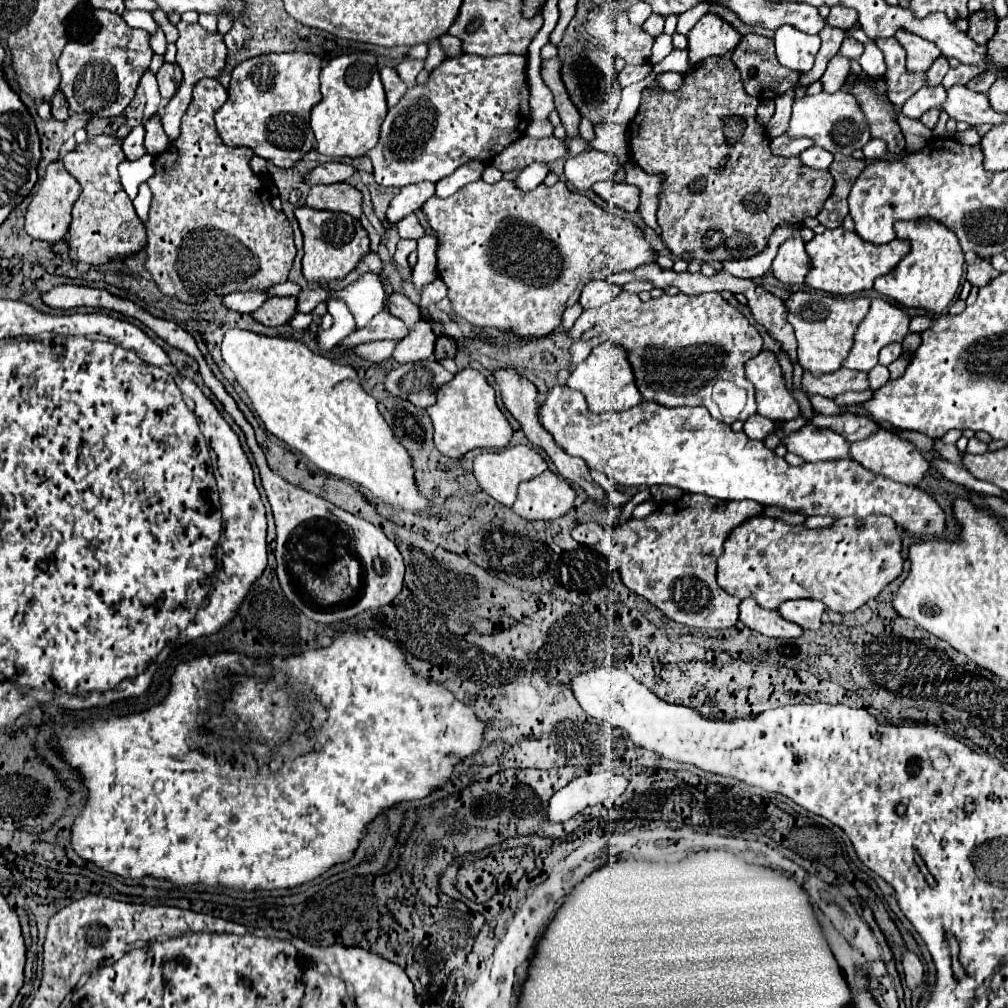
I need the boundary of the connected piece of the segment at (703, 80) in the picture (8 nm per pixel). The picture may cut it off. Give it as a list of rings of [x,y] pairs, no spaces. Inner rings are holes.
[[[712,56],[706,58],[698,64],[692,64],[686,74],[682,74],[684,84],[676,92],[668,92],[662,88],[644,88],[642,90],[642,102],[638,108],[636,118],[628,124],[630,132],[630,150],[632,150],[632,162],[636,162],[644,172],[648,174],[658,174],[662,172],[666,176],[662,184],[662,194],[660,194],[660,206],[658,206],[658,226],[660,226],[660,238],[664,244],[672,250],[676,256],[692,256],[704,262],[726,262],[726,260],[740,260],[740,258],[750,258],[752,254],[760,252],[760,246],[764,246],[764,238],[768,238],[768,230],[776,226],[776,222],[800,222],[800,218],[816,216],[820,212],[820,206],[826,202],[828,194],[832,192],[832,176],[828,170],[812,170],[804,164],[798,162],[798,158],[778,158],[770,152],[770,136],[762,126],[756,124],[756,106],[758,100],[748,96],[736,66],[732,64],[730,58],[724,56]]]

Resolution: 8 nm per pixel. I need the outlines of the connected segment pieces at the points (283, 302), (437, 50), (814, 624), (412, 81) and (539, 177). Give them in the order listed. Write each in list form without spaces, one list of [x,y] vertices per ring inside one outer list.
[[[286,296],[286,298],[270,298],[264,306],[260,306],[260,310],[252,312],[252,316],[266,324],[266,326],[280,326],[280,324],[288,324],[294,316],[298,308],[298,298],[296,296]]]
[[[434,40],[434,42],[430,44],[430,52],[428,52],[428,58],[426,58],[426,70],[432,72],[432,70],[438,68],[444,60],[446,60],[446,54],[442,52],[438,40]]]
[[[804,598],[804,600],[786,600],[780,604],[778,610],[784,618],[796,622],[804,630],[818,630],[822,624],[822,614],[826,606],[818,600]]]
[[[404,60],[398,68],[400,78],[408,84],[408,88],[416,86],[416,76],[424,70],[424,60]]]
[[[534,162],[530,166],[526,166],[520,176],[516,178],[516,186],[520,186],[522,190],[532,190],[534,186],[542,184],[544,178],[548,174],[548,166],[546,164],[540,164],[540,162]]]

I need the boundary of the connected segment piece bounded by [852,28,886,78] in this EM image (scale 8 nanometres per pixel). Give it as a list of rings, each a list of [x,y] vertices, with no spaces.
[[[853,28],[852,37],[865,46],[865,51],[858,60],[863,72],[872,78],[883,76],[886,73],[886,63],[876,43],[872,42],[861,28]]]

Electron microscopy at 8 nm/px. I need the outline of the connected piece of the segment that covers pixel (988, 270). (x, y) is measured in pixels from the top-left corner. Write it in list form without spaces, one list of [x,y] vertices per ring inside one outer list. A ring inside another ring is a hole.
[[[976,258],[976,262],[972,262],[966,268],[966,278],[974,286],[984,286],[990,280],[994,280],[996,276],[998,276],[998,272],[992,268],[992,264],[990,264],[988,258]]]

